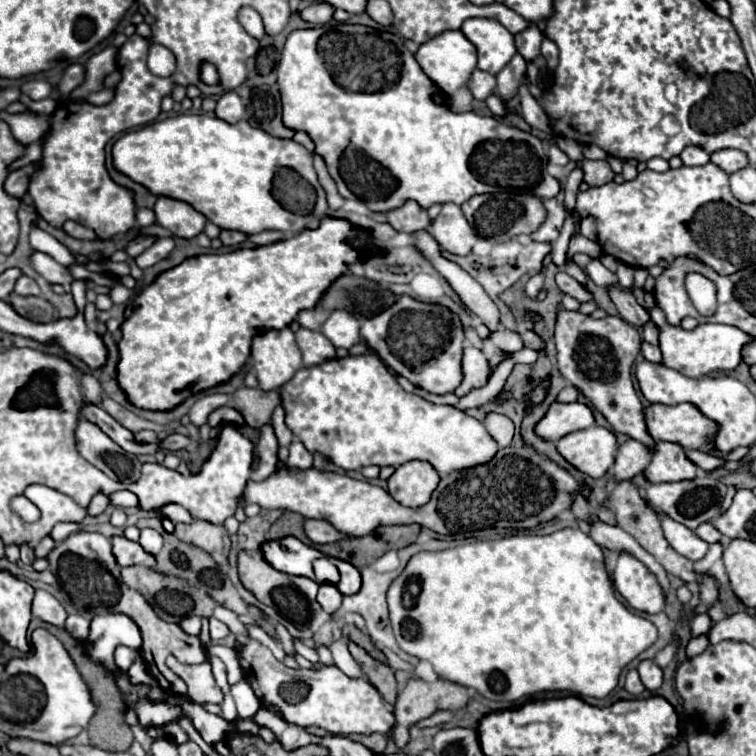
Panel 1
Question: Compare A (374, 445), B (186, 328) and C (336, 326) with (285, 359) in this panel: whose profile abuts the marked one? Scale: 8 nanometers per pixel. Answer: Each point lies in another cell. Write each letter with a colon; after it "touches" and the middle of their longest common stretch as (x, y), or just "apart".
A: touches (290, 379)
B: touches (261, 333)
C: apart

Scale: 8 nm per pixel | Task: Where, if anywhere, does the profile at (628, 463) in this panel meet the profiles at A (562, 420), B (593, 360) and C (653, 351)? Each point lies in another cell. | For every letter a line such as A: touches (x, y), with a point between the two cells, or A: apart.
A: apart
B: touches (639, 441)
C: apart

